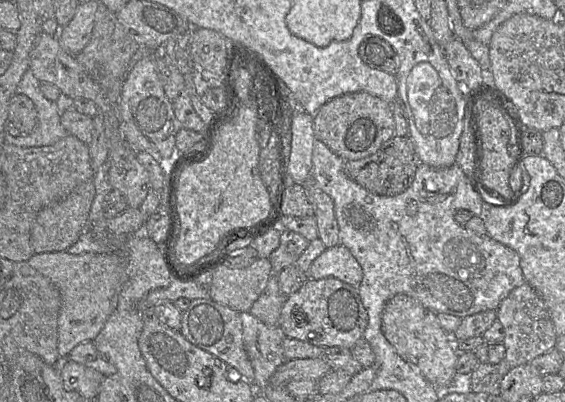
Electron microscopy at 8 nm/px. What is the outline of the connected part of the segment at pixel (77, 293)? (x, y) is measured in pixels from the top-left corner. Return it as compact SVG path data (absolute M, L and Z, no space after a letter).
M68 251L35 253L28 264L48 278L60 291L58 353L68 356L82 342L93 341L116 309L122 285L127 280L123 255L111 253L70 254Z

